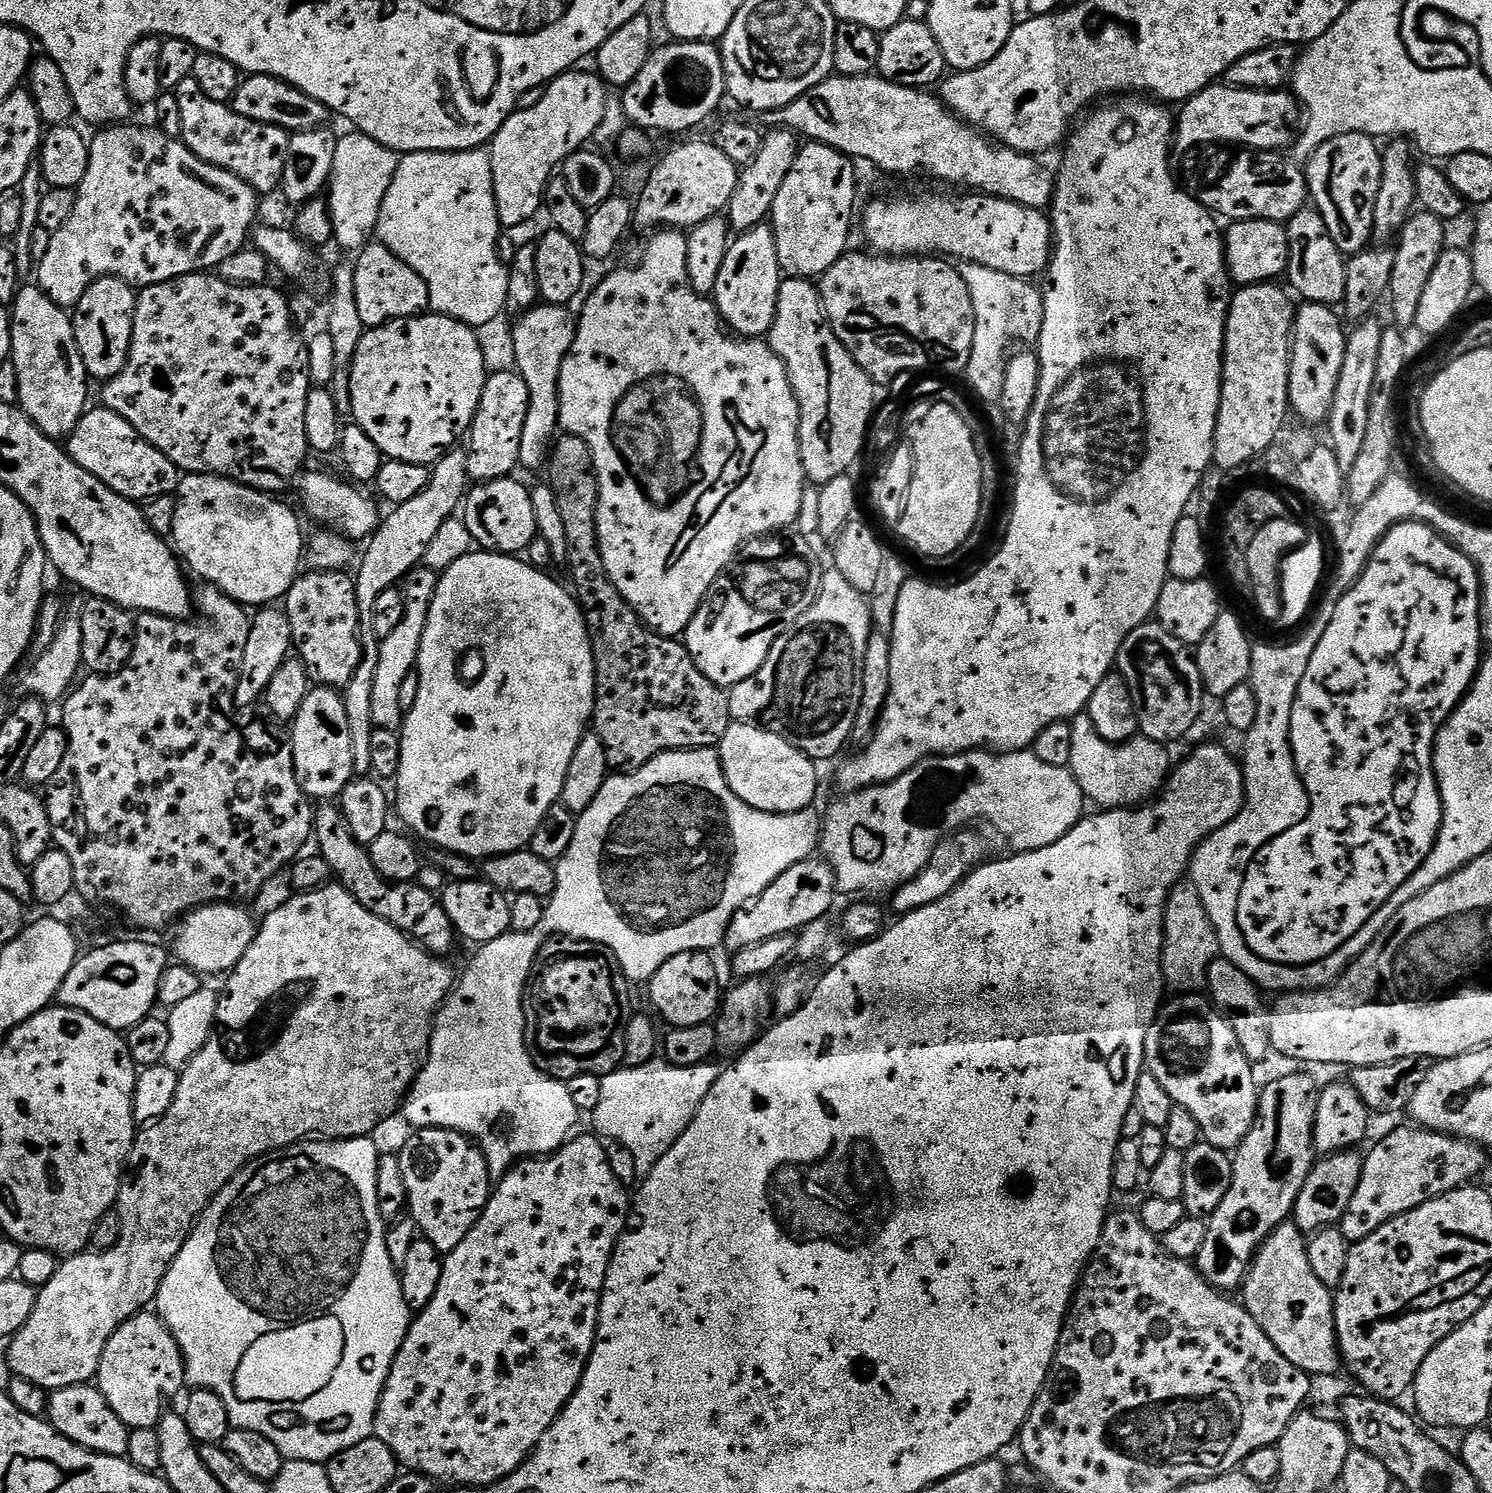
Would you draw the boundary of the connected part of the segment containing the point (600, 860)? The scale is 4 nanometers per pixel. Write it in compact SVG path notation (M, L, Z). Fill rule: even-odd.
M695 748L692 752L663 752L658 758L646 762L642 770L637 772L625 772L623 774L609 775L607 782L598 790L598 798L590 802L586 811L579 813L576 829L574 830L574 842L570 842L570 850L566 850L564 857L555 865L556 889L547 901L542 922L535 930L529 932L514 932L509 930L498 938L494 938L489 944L479 945L475 949L476 957L468 964L468 969L462 972L458 983L448 995L444 1005L436 1013L436 1019L432 1021L432 1040L428 1043L428 1055L424 1066L416 1075L416 1082L408 1091L402 1105L402 1116L409 1120L413 1129L421 1128L449 1128L455 1132L461 1132L471 1138L479 1148L484 1151L484 1157L488 1159L488 1171L493 1177L503 1177L504 1173L516 1165L517 1162L529 1158L543 1158L562 1145L573 1135L572 1127L576 1119L581 1119L582 1113L574 1106L570 1099L570 1090L563 1080L555 1080L554 1077L544 1073L536 1061L532 1059L532 1053L526 1039L524 1027L524 987L528 984L532 972L536 968L536 959L542 950L542 946L549 940L556 938L571 938L574 940L589 940L595 944L606 946L618 958L620 968L629 981L651 981L661 966L671 956L677 956L683 952L708 952L712 948L720 948L724 942L724 936L728 932L730 922L739 908L752 903L760 896L790 866L809 859L812 851L817 851L822 835L821 813L812 808L803 808L800 812L763 812L738 798L734 790L726 782L726 774L720 765L720 753L716 748Z

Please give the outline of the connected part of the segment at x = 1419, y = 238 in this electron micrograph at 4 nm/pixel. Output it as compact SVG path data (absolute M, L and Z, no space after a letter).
M1423 210L1417 211L1406 222L1394 247L1394 274L1390 274L1388 296L1392 300L1392 316L1401 329L1408 330L1416 323L1418 302L1422 302L1422 293L1426 291L1426 282L1430 282L1430 274L1434 274L1434 266L1438 266L1438 258L1446 251L1444 244L1445 221L1434 214Z

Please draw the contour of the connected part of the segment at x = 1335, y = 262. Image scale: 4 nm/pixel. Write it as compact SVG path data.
M1305 206L1286 221L1286 227L1290 246L1286 280L1292 283L1291 291L1309 304L1339 305L1346 294L1346 256L1338 250L1334 238L1330 238L1322 214L1315 207Z

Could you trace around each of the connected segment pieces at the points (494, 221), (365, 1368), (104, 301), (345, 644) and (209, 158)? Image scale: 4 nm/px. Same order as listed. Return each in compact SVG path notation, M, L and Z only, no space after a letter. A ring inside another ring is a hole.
M472 148L469 152L410 152L400 156L400 165L394 174L394 182L390 182L390 190L386 190L386 198L382 198L382 210L378 214L378 226L375 239L385 244L410 270L414 270L426 282L428 287L428 302L433 313L449 316L469 328L483 330L487 324L492 324L500 315L505 315L508 307L508 264L500 259L500 241L502 229L496 199L494 198L494 182L492 181L492 157L484 148Z
M353 1136L351 1138L309 1138L300 1141L299 1144L290 1144L286 1148L280 1148L277 1152L270 1152L267 1156L260 1156L257 1160L251 1160L245 1168L238 1170L238 1174L234 1174L232 1181L208 1203L208 1209L192 1225L192 1232L186 1238L178 1258L174 1258L170 1270L166 1270L166 1278L162 1278L160 1289L154 1301L155 1311L160 1319L164 1321L164 1325L170 1330L170 1334L174 1334L174 1338L182 1350L184 1355L184 1374L187 1383L192 1388L208 1388L211 1392L216 1392L222 1398L222 1402L226 1402L226 1410L230 1410L232 1427L249 1428L258 1434L266 1434L266 1438L270 1438L270 1442L274 1442L278 1446L278 1450L284 1455L285 1461L301 1460L302 1462L324 1464L338 1454L342 1454L342 1450L350 1450L350 1446L358 1446L358 1442L373 1439L376 1431L376 1407L380 1405L380 1395L384 1389L385 1382L388 1381L394 1358L408 1333L410 1309L406 1298L402 1294L400 1273L397 1265L393 1264L390 1258L390 1250L386 1246L386 1238L388 1237L386 1222L378 1210L378 1162L381 1155L381 1149L376 1149L376 1144L372 1141L372 1138L368 1136Z
M107 276L90 285L71 313L78 354L82 354L82 362L93 381L107 382L122 374L132 345L137 295L133 285L116 276Z
M342 570L306 572L297 575L284 599L293 647L307 666L311 681L340 690L350 683L362 660L356 582Z
M194 79L182 81L175 88L178 98L178 114L182 114L180 136L184 145L198 158L242 178L257 194L276 192L286 170L286 154L290 133L273 124L263 124L250 118L242 118L228 104L206 98L202 86Z

